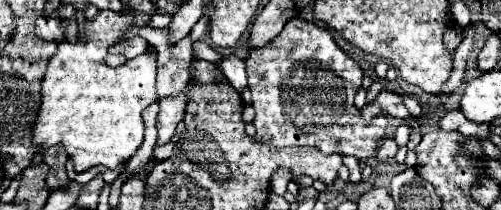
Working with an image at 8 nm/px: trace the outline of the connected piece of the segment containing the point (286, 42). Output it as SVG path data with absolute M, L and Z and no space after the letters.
M291 18L269 44L251 50L245 64L253 92L255 142L273 148L311 142L323 154L341 156L375 154L381 146L389 128L389 116L377 114L367 122L361 110L347 102L347 118L343 118L343 78L361 78L363 68L337 46L327 28L303 18Z

